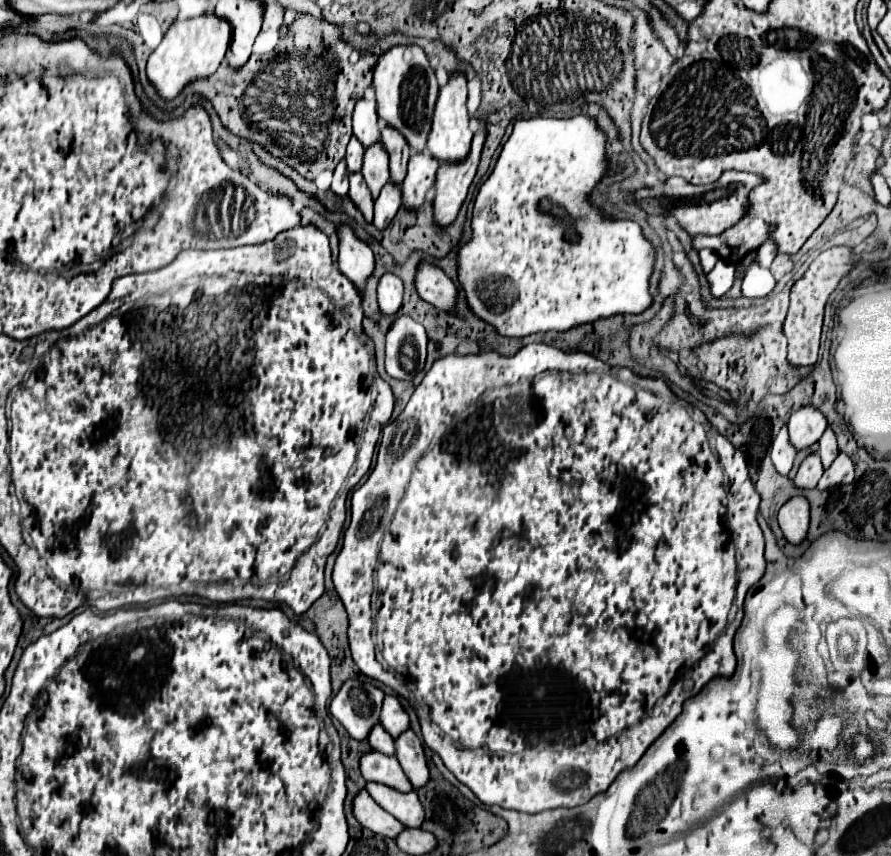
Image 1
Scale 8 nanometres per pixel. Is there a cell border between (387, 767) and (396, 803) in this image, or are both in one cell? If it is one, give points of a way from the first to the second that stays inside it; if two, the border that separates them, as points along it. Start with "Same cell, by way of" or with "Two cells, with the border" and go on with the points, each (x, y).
Two cells, with the border (368, 783), (384, 784), (402, 793), (414, 791)

